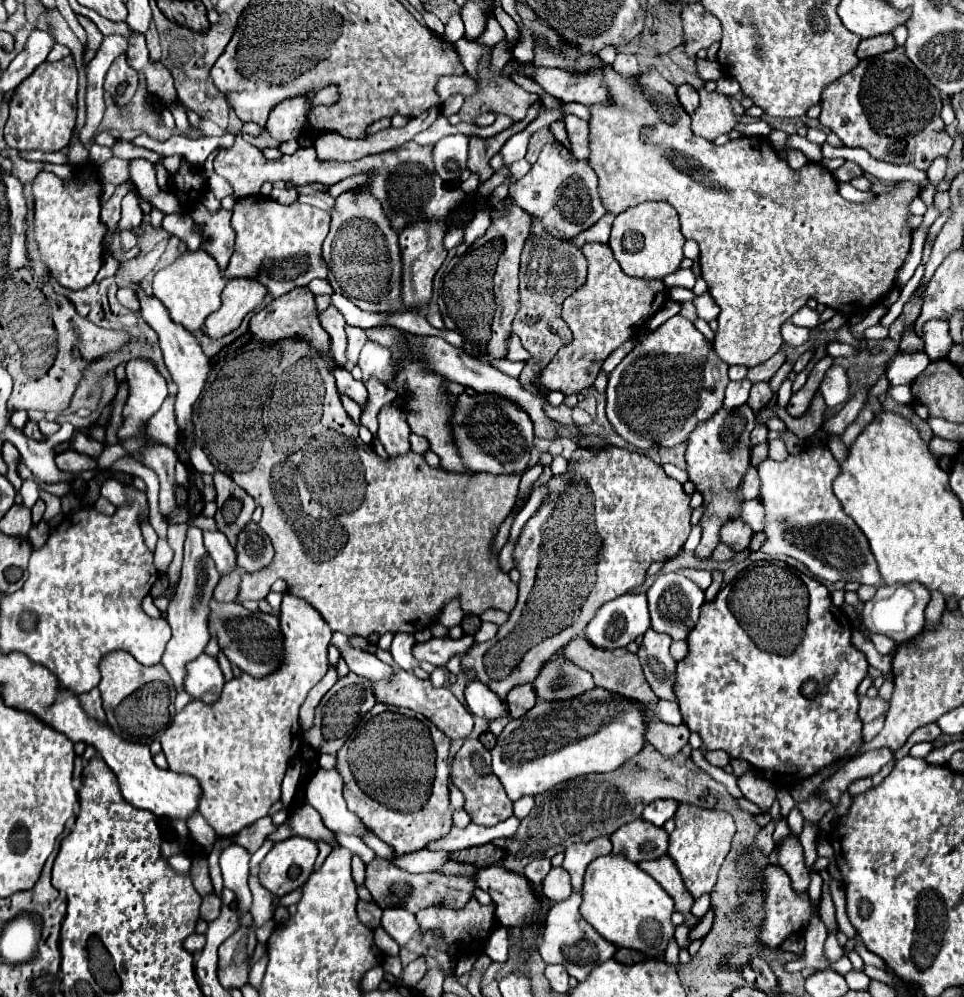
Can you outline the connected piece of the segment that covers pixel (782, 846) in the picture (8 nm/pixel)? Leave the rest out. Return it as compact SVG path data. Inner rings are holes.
M788 835L778 843L778 865L786 869L796 891L808 889L808 867L804 863L804 849L796 835Z

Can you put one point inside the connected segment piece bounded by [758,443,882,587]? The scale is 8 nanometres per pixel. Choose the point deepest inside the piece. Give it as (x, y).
(804, 520)

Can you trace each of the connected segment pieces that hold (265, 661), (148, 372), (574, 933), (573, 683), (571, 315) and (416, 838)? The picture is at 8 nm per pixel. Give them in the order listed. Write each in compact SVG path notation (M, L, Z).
M212 599L208 623L210 623L210 635L216 635L220 641L220 649L226 653L232 665L238 665L244 673L262 679L280 667L284 659L284 635L280 629L278 615L268 615L262 611L252 613L238 603L220 605Z
M130 359L126 363L126 379L130 385L130 397L124 407L124 425L118 431L118 439L136 435L168 395L166 381L150 359Z
M572 893L568 899L554 903L548 911L544 933L542 933L542 945L540 945L540 955L546 963L560 963L566 967L566 971L576 977L578 981L584 981L584 977L590 975L590 971L602 963L614 957L618 951L618 945L606 941L580 913L578 907L582 903L580 893Z
M558 655L556 661L546 663L534 681L536 695L544 701L568 699L568 697L580 695L592 687L594 687L592 675L588 671L576 667L574 663L566 661L562 655Z
M586 243L582 253L588 259L588 281L578 291L574 291L562 307L562 317L572 329L574 341L572 345L562 347L538 376L538 385L544 385L552 391L562 391L564 395L588 389L596 381L596 375L606 357L618 345L630 339L634 329L640 329L664 307L668 293L664 281L628 277L620 269L620 263L616 263L608 243Z
M400 713L394 717L376 717L366 721L362 729L356 733L356 737L346 741L336 755L336 769L346 785L344 799L348 803L348 809L354 811L364 821L364 825L372 829L376 837L394 847L398 855L424 849L428 841L444 837L452 827L448 789L448 747L450 741L448 737L444 737L444 733L436 729L432 737L432 733L422 721Z

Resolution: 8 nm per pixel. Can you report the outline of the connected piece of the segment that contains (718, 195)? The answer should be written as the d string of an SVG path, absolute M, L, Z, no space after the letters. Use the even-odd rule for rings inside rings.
M604 65L602 69L602 79L604 85L608 89L608 101L602 105L588 105L590 109L590 119L588 119L588 127L590 127L590 157L588 163L590 167L596 171L598 175L598 193L602 199L602 205L606 209L606 213L618 215L622 211L626 211L628 207L636 207L644 201L666 201L670 203L678 213L680 213L680 225L682 225L682 235L688 239L698 241L700 245L700 267L702 267L702 277L708 283L708 293L714 297L714 301L720 307L720 315L718 315L718 331L716 331L716 339L714 339L714 351L718 353L718 357L728 363L728 365L746 365L746 367L756 367L764 361L768 361L780 347L782 347L782 337L780 337L780 325L792 315L796 313L800 307L804 307L804 303L810 299L816 299L818 303L834 309L834 311L842 311L844 315L854 315L860 313L860 303L862 307L872 307L876 305L892 287L894 287L894 277L896 271L902 267L908 251L910 251L910 241L912 241L912 229L906 225L908 219L908 205L910 201L918 195L918 187L910 181L900 181L894 191L890 191L888 195L880 195L876 201L872 203L850 203L846 199L840 197L838 193L838 181L832 177L832 173L820 165L820 163L806 163L800 171L794 171L788 167L788 163L784 159L780 159L780 155L774 151L772 145L768 145L770 141L764 137L738 137L738 139L730 139L724 145L714 145L702 137L696 137L690 129L690 115L684 111L684 107L680 105L678 97L676 97L676 87L672 83L668 83L656 69L648 69L642 71L638 77L624 77L620 73L614 71L612 65ZM642 127L652 127L652 133L642 141Z

